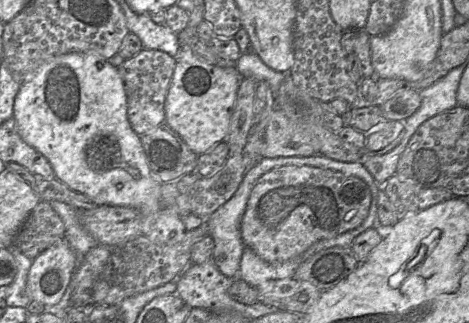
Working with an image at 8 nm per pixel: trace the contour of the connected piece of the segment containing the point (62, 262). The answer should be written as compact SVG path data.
M63 239L40 253L27 278L27 294L47 306L60 302L75 272L75 255Z

